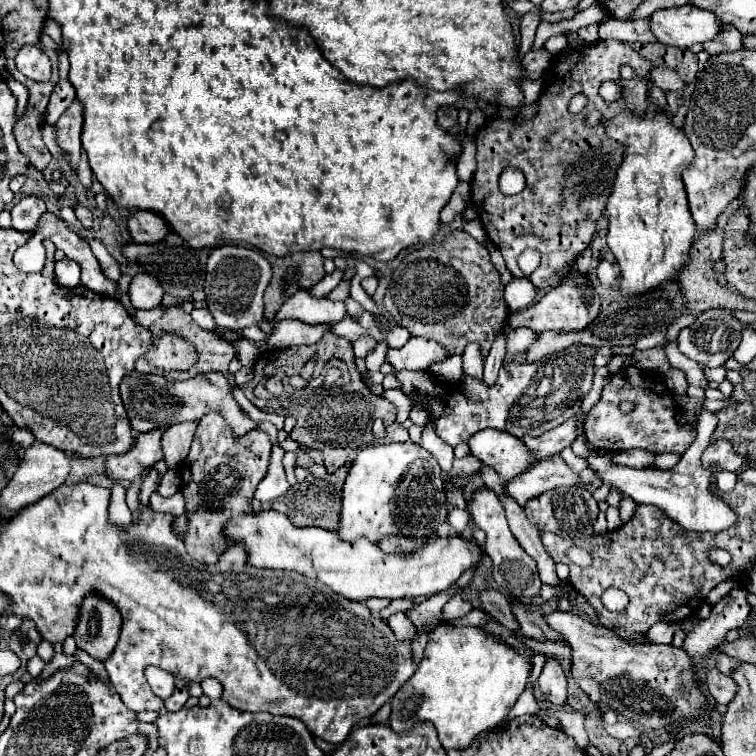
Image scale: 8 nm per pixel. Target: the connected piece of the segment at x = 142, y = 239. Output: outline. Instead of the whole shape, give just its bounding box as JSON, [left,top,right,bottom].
[129,211,169,243]

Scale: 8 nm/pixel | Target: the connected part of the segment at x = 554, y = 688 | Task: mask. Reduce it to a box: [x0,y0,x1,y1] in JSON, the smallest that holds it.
[537,657,567,705]

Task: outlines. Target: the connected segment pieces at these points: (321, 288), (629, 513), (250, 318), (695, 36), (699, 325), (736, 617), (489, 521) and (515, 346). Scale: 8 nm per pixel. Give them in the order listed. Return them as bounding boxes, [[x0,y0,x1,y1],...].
[[309,269,343,297],[619,499,637,523],[205,245,271,331],[651,5,721,47],[677,309,743,367],[683,587,751,667],[469,489,541,599],[507,327,537,359]]

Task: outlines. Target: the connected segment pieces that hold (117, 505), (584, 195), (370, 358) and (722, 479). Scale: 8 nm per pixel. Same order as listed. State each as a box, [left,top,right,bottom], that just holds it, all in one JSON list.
[[109,483,131,529],[471,41,651,291],[365,341,389,369],[714,470,737,492]]

